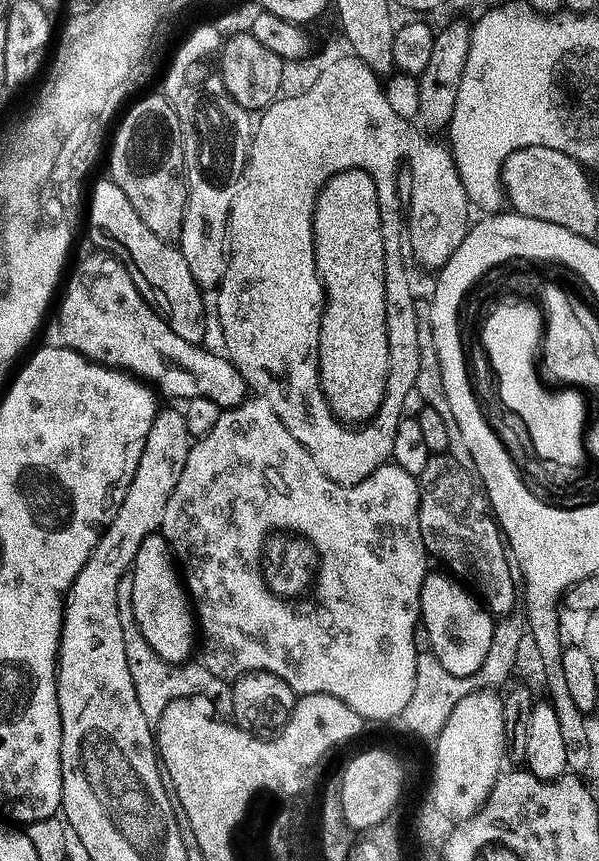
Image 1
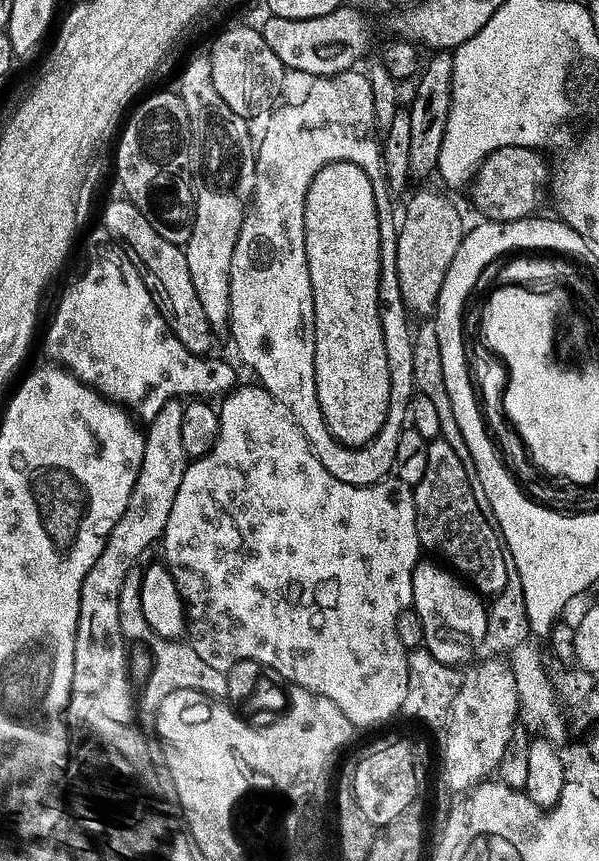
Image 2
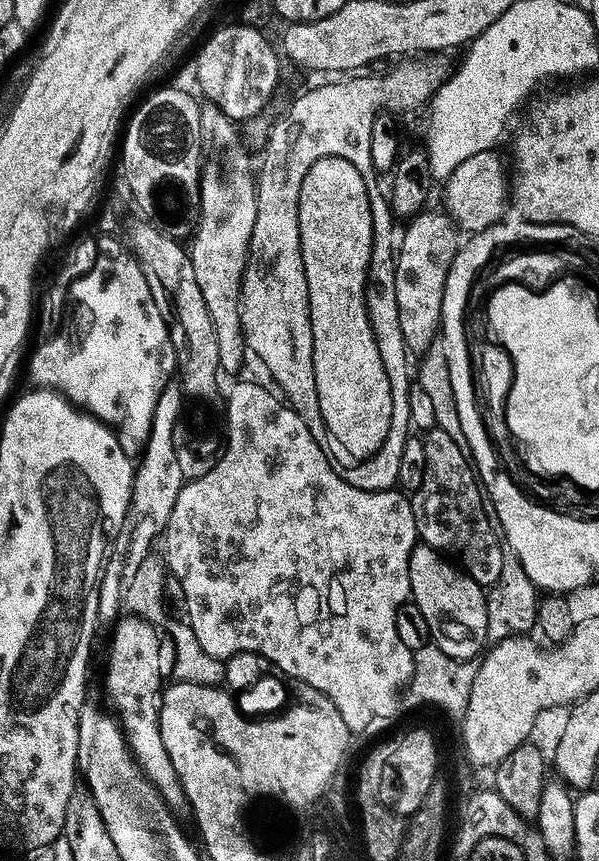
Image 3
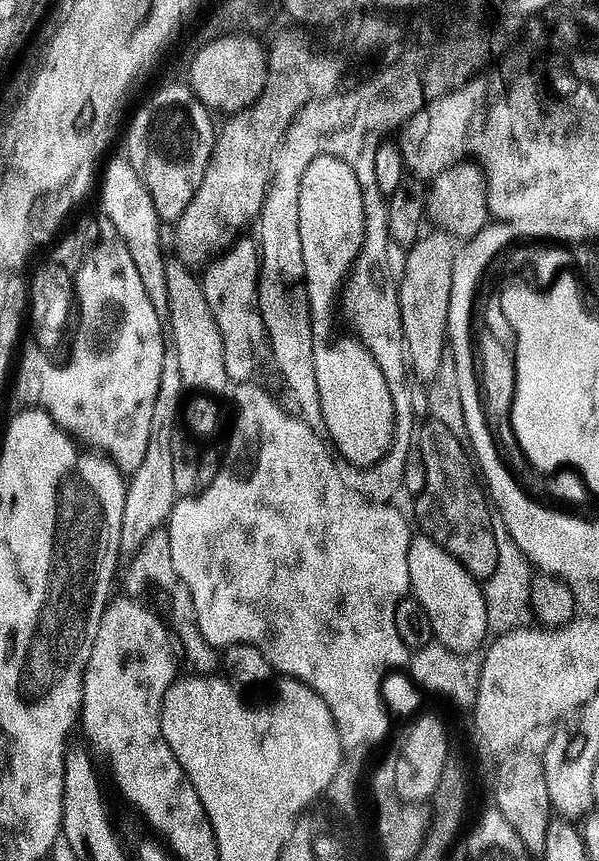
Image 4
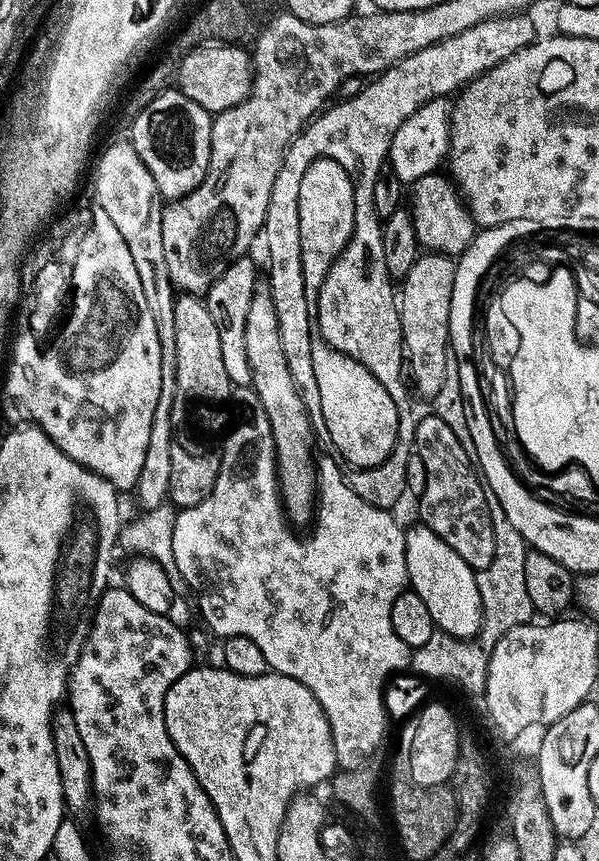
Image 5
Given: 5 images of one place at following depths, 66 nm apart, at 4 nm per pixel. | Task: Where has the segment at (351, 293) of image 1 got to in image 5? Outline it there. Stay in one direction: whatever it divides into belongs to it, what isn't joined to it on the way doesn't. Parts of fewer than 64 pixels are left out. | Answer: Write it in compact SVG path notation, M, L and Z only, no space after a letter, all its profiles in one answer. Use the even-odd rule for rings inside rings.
M319 160L314 162L314 166L310 166L310 170L306 170L306 178L302 178L302 198L300 199L300 217L302 218L302 278L306 282L306 302L309 309L316 310L321 307L320 291L326 282L326 278L330 274L330 270L334 266L334 262L346 250L346 246L356 234L356 187L350 178L350 174L341 164L333 160ZM313 331L311 336L311 354L313 355L314 375L318 378L320 391L320 414L322 425L328 431L334 447L340 451L339 459L345 465L353 464L353 469L377 468L382 466L394 454L394 446L400 433L400 407L394 402L390 390L378 382L368 367L357 360L344 355L326 343L326 337L321 331Z

